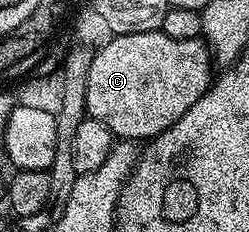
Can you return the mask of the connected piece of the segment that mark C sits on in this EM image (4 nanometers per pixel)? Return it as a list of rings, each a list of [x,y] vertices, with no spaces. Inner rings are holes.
[[[163,32],[119,33],[108,38],[110,41],[94,52],[91,71],[87,71],[86,114],[103,123],[113,132],[114,138],[134,143],[145,143],[158,137],[171,127],[199,99],[215,80],[213,54],[201,37],[195,39],[171,39]]]

